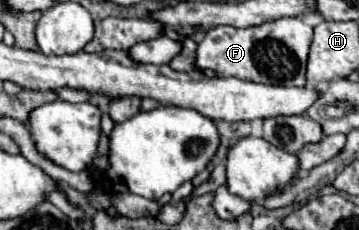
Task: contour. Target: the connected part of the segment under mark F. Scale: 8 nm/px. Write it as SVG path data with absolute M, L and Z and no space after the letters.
M282 17L256 27L214 27L198 45L198 69L214 69L218 77L238 77L254 83L286 87L306 85L306 59L312 43L312 27L298 17Z

